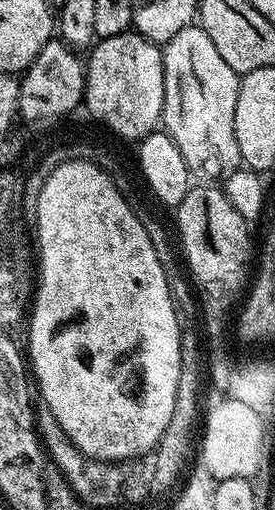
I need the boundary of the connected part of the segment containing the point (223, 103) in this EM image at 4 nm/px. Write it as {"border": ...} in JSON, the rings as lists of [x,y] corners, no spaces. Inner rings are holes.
{"border":[[[192,25],[181,29],[177,37],[173,37],[162,48],[163,72],[165,73],[165,101],[163,102],[163,118],[161,120],[162,130],[167,132],[173,141],[177,141],[177,149],[181,149],[181,155],[185,157],[185,165],[189,165],[192,176],[199,181],[222,181],[228,179],[234,171],[240,170],[241,160],[237,149],[237,133],[233,133],[233,109],[237,109],[237,93],[239,92],[240,76],[229,65],[225,65],[225,60],[221,58],[221,53],[217,53],[217,48],[213,46],[213,41],[209,41],[209,33],[205,33],[202,27]]]}

